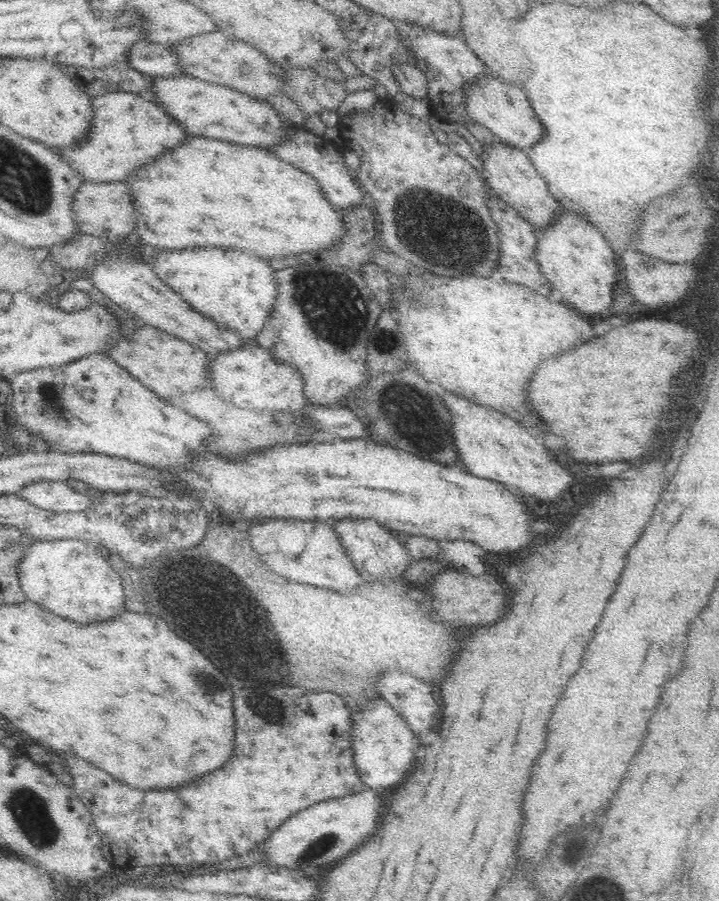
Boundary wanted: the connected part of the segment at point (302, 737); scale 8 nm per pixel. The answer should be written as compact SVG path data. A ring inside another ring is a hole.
M274 688L274 692L266 692L266 696L250 696L250 692L234 692L234 718L236 718L236 736L234 736L234 740L236 740L236 748L234 748L234 756L230 758L230 762L226 762L222 768L218 768L218 770L214 770L214 772L210 772L210 774L206 774L206 776L200 776L198 780L192 780L190 784L186 784L186 786L180 786L180 788L174 788L174 790L138 790L138 788L130 788L130 786L126 786L124 782L120 782L120 780L114 780L108 772L104 772L104 770L98 770L96 766L90 766L86 760L82 760L82 758L78 758L78 756L74 756L74 754L66 754L64 756L64 760L66 760L66 764L70 766L70 774L72 774L72 788L74 788L74 792L76 792L76 796L78 800L86 806L86 808L92 813L94 824L96 825L98 834L101 836L101 846L104 848L111 848L113 852L126 852L124 854L125 862L128 862L128 866L132 868L132 877L136 877L137 875L144 872L151 873L165 873L165 874L179 874L181 872L187 870L195 870L198 868L210 869L217 868L219 866L232 865L237 862L241 862L245 855L250 851L254 850L254 846L258 846L260 842L264 842L264 838L270 834L270 832L274 832L286 818L290 818L294 812L298 812L298 810L302 810L302 808L308 808L308 806L312 806L312 804L316 804L318 800L332 800L332 798L340 798L340 796L348 796L348 794L354 794L360 786L362 786L362 780L360 780L360 774L358 774L358 770L356 770L356 766L354 766L354 754L352 754L352 750L350 750L350 740L352 740L352 734L350 734L350 728L352 728L352 714L350 714L350 710L346 708L346 706L342 706L340 702L334 702L334 696L332 694L328 694L328 692L302 692L302 688ZM296 754L302 754L304 756L304 772L296 772L296 768L300 766L300 762L296 762L296 760L300 760L300 756L296 756Z

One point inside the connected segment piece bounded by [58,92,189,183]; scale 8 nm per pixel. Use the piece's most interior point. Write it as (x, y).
(127, 131)

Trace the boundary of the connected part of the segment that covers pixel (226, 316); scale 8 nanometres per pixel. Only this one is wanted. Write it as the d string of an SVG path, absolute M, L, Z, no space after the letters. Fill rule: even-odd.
M186 248L166 250L154 256L157 277L196 311L218 326L234 330L240 338L252 341L269 319L276 302L276 280L272 270L250 252L230 248Z

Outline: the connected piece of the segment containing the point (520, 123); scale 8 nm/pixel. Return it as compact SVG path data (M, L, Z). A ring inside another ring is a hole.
M487 71L469 84L465 90L467 113L476 128L488 134L491 139L519 149L531 147L534 143L541 141L545 135L542 123L536 116L534 107L530 105L528 95L517 86L502 82L500 78L496 78L496 74L490 76L490 72Z

